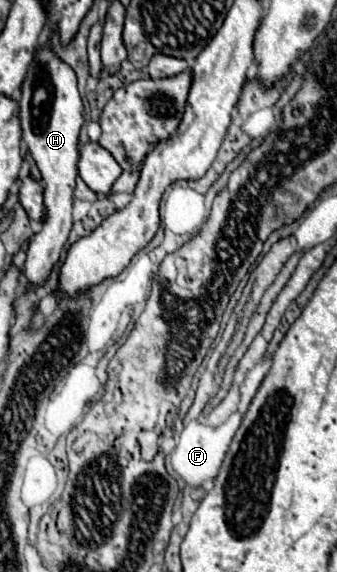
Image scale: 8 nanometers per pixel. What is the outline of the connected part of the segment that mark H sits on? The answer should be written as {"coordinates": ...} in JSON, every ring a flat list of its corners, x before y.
{"coordinates":[[43,46,35,52,33,64,29,64,27,76,21,84,21,128,23,140,35,158,43,176,43,222,41,230,31,236,29,248,23,260,23,276,29,286,43,286,59,262,61,250,71,232,71,208,73,208,73,188,77,178,77,138,83,126,83,102,77,90,77,76,73,68,63,62,51,48]]}

